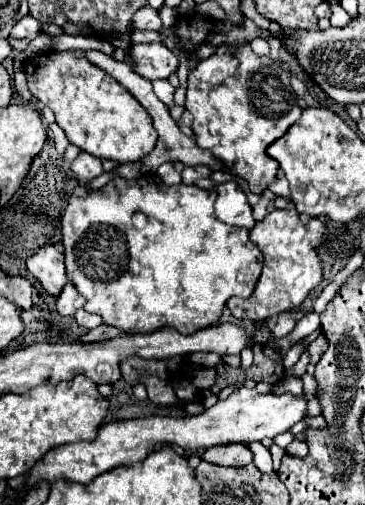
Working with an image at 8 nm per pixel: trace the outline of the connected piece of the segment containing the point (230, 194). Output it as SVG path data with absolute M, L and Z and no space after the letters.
M205 178L198 180L195 185L202 189L217 191L215 215L219 221L233 227L253 229L255 221L251 217L251 205L247 201L247 195L235 181L216 185L211 179Z

